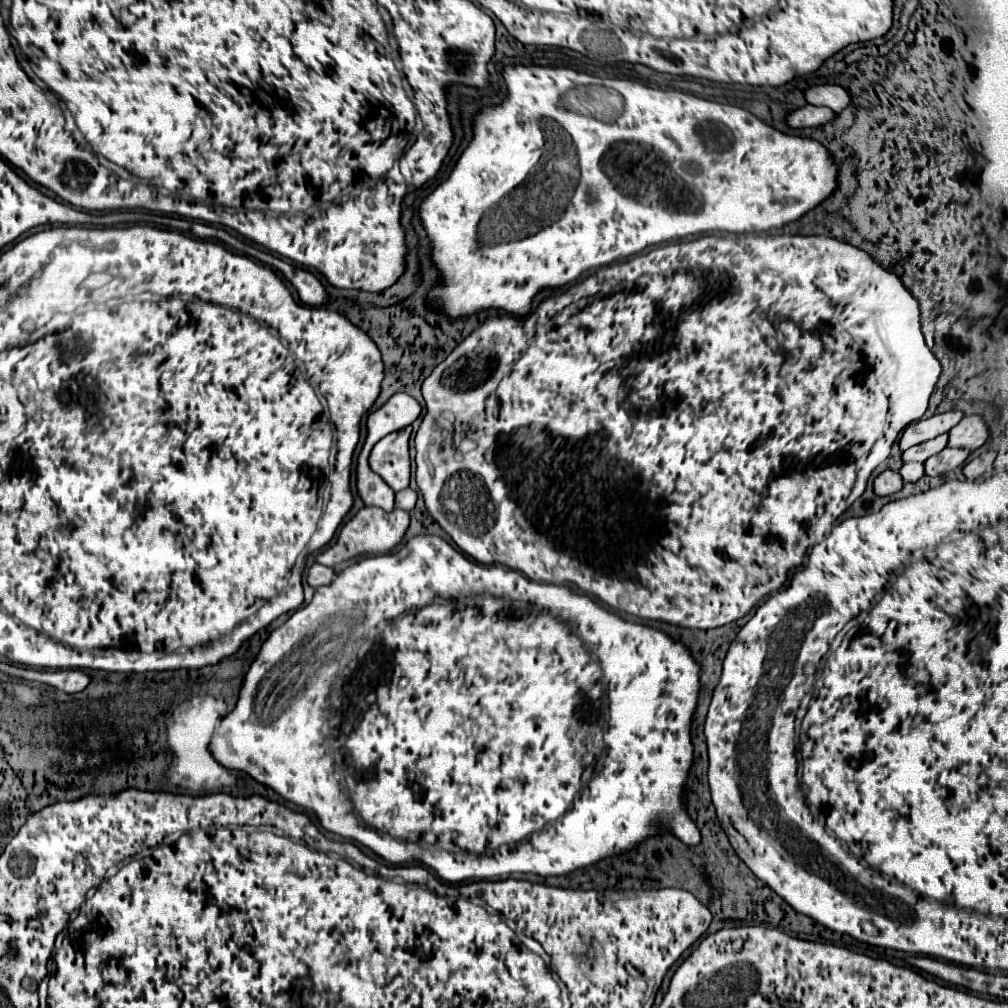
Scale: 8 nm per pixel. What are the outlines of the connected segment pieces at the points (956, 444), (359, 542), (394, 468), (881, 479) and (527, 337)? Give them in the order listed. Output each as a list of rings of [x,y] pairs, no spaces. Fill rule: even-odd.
[[[965,416],[953,430],[949,432],[949,448],[967,448],[977,450],[989,438],[989,430],[981,416]]]
[[[361,508],[339,532],[337,542],[333,546],[329,546],[327,550],[323,550],[315,560],[323,566],[335,566],[343,560],[349,560],[353,556],[359,554],[383,554],[389,552],[393,546],[397,546],[405,534],[405,530],[409,528],[409,514],[403,510],[393,510],[393,512],[385,512],[381,508]]]
[[[411,426],[391,432],[373,446],[369,456],[371,470],[379,474],[395,492],[409,486],[409,476],[411,476],[409,436],[411,436]]]
[[[893,470],[881,472],[873,482],[873,490],[877,496],[891,496],[899,492],[901,486],[903,486],[903,480],[899,478],[899,472],[893,472]]]
[[[753,232],[753,234],[737,234],[737,236],[735,234],[699,236],[695,240],[683,240],[677,244],[661,244],[659,248],[639,254],[635,258],[613,262],[605,268],[599,268],[591,276],[569,286],[565,292],[541,300],[541,304],[525,316],[503,314],[503,316],[485,318],[485,322],[479,328],[475,328],[441,364],[437,364],[423,382],[423,398],[427,404],[427,414],[423,416],[421,426],[415,434],[415,480],[423,494],[429,514],[437,520],[437,524],[453,538],[453,542],[465,554],[469,554],[473,560],[481,564],[503,564],[539,582],[573,584],[579,590],[609,604],[611,608],[623,610],[639,618],[663,620],[663,622],[685,626],[685,628],[701,628],[701,630],[719,628],[719,626],[725,626],[729,622],[735,622],[747,616],[751,608],[757,606],[765,596],[769,596],[771,592],[777,592],[785,584],[789,570],[801,566],[807,548],[815,546],[829,534],[833,522],[863,494],[871,472],[881,462],[885,462],[899,432],[907,428],[911,422],[917,422],[925,414],[929,396],[939,380],[939,374],[941,374],[941,364],[935,358],[935,354],[929,350],[929,346],[925,344],[923,332],[921,332],[917,300],[911,296],[911,292],[905,288],[905,284],[895,272],[883,268],[867,252],[847,242],[841,242],[837,238],[829,238],[829,236],[787,236],[787,234],[769,234],[769,232],[761,232],[761,234]],[[463,424],[471,428],[473,432],[471,438],[477,444],[477,448],[471,452],[461,452],[455,442],[455,432]]]

